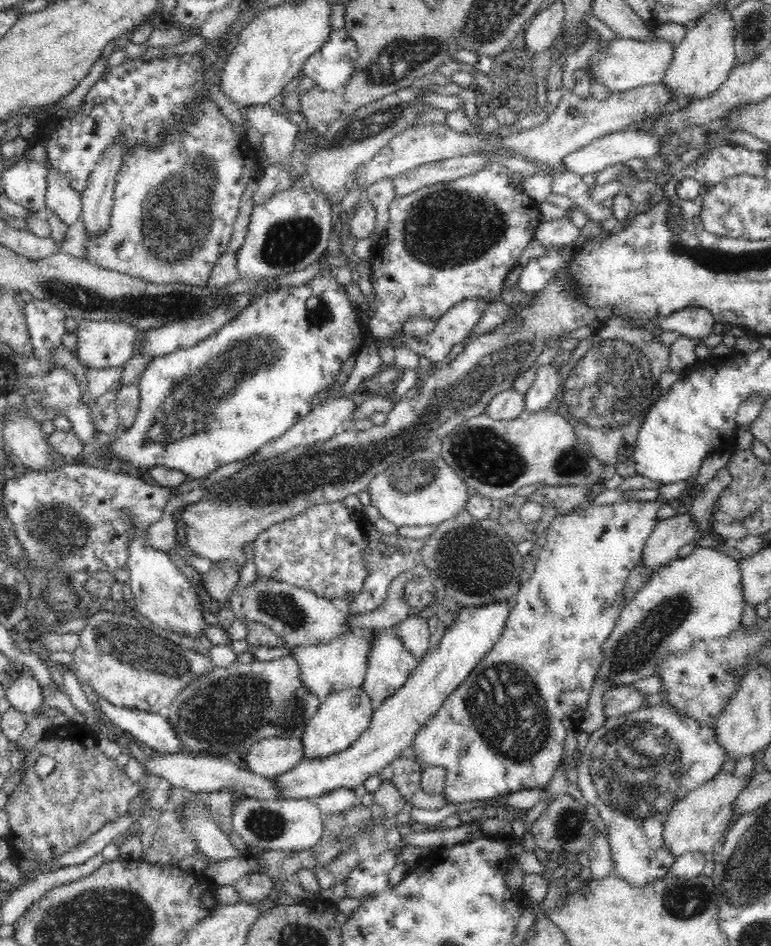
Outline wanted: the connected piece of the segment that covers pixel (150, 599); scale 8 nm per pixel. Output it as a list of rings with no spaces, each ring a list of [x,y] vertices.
[[[136,530],[136,536],[130,538],[129,560],[126,569],[130,570],[130,586],[133,592],[131,611],[140,612],[153,622],[157,630],[168,630],[176,634],[186,634],[192,638],[204,638],[210,625],[204,619],[202,601],[198,598],[196,588],[169,556],[154,550],[147,543],[147,532]]]

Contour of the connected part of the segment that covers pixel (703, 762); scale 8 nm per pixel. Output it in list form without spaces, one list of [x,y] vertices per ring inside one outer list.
[[[644,707],[636,712],[607,717],[603,725],[593,731],[578,762],[577,786],[583,801],[599,810],[599,815],[608,829],[613,870],[630,886],[640,888],[654,880],[666,878],[676,857],[664,845],[662,830],[673,806],[701,784],[712,780],[721,772],[726,762],[726,749],[716,741],[716,733],[708,726],[702,726],[691,716],[677,714],[672,707]]]

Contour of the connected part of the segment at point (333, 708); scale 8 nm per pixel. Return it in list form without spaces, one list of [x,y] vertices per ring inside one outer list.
[[[362,686],[344,689],[327,697],[321,700],[316,715],[310,719],[301,736],[304,743],[304,759],[324,758],[342,752],[351,747],[370,726],[375,709],[372,707],[370,695]]]

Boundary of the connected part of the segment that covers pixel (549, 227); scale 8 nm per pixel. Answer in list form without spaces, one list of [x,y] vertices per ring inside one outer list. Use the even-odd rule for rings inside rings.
[[[556,220],[542,221],[534,234],[533,240],[536,240],[544,248],[558,246],[572,249],[580,243],[580,238],[579,230],[572,224],[566,224],[564,220]]]

